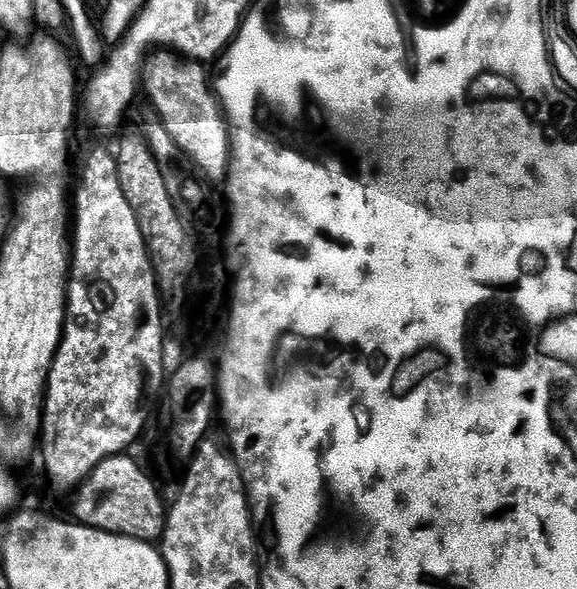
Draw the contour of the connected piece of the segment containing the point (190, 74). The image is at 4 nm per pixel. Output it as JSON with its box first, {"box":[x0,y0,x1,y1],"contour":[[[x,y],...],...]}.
{"box":[142,49,231,182],"contour":[[[157,49],[147,56],[142,73],[144,94],[147,93],[155,107],[158,120],[162,122],[169,135],[177,145],[188,154],[196,168],[213,181],[221,182],[228,176],[229,159],[231,156],[231,130],[228,118],[220,98],[207,81],[206,69],[200,62],[183,60],[176,52],[169,49]]]}

